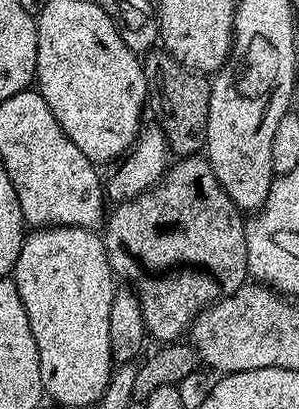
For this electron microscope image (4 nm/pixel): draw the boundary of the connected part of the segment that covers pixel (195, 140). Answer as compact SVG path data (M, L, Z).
M163 50L149 51L143 57L142 63L146 86L148 87L148 99L151 107L156 107L156 112L160 115L158 124L164 135L168 137L169 149L180 158L197 155L205 147L204 135L206 134L208 115L210 114L210 90L212 89L209 77L182 66L173 56L169 56Z

